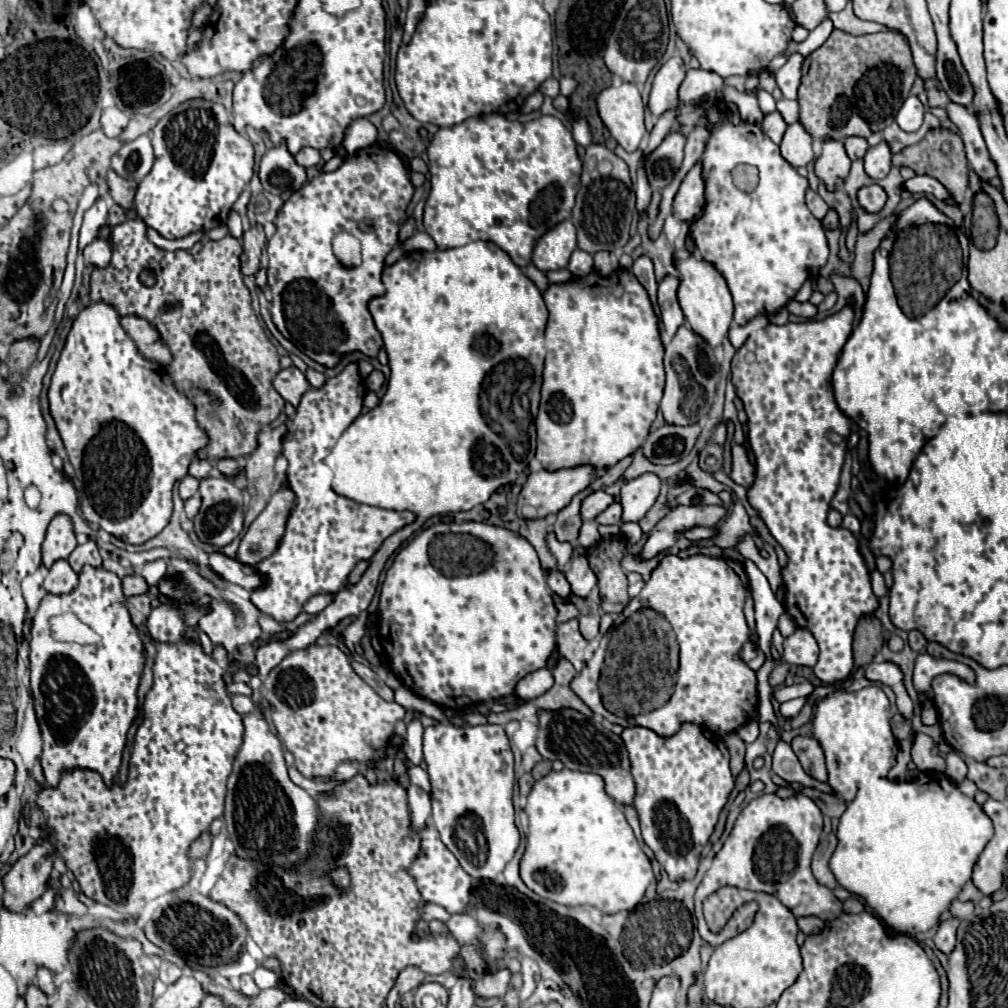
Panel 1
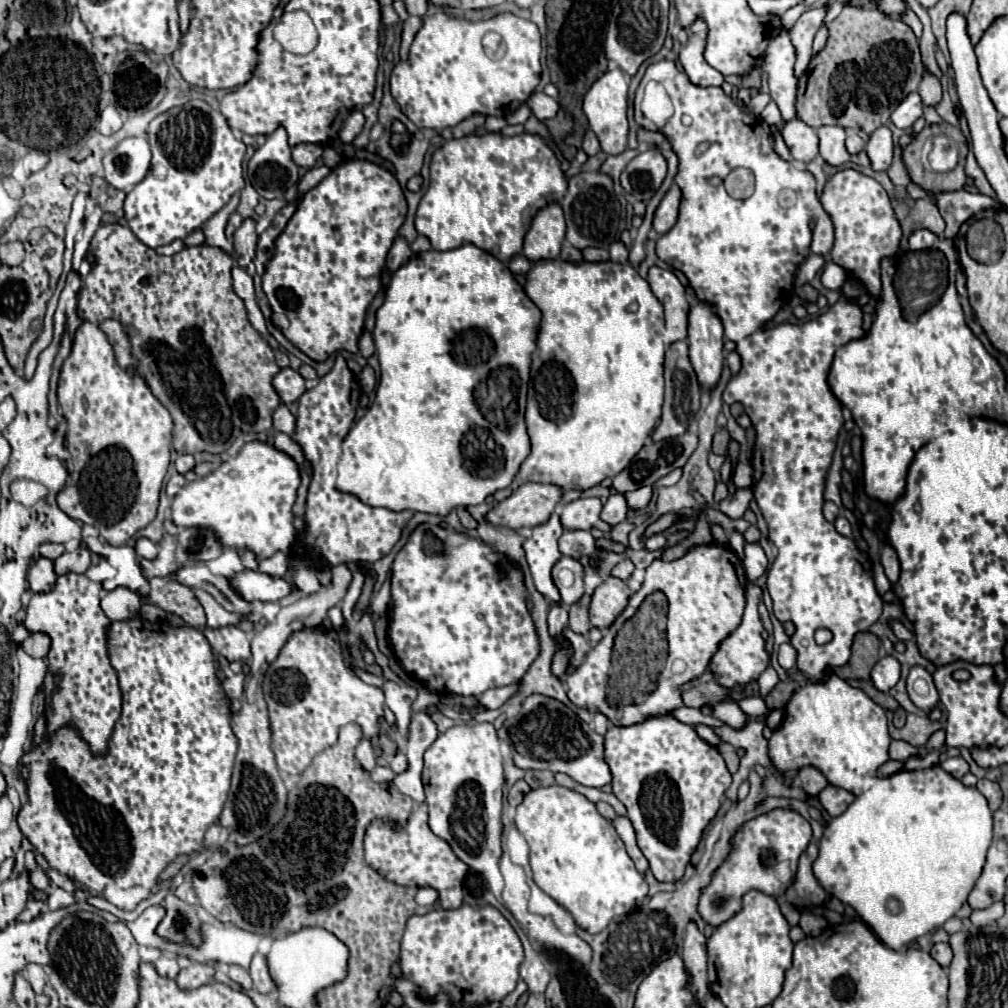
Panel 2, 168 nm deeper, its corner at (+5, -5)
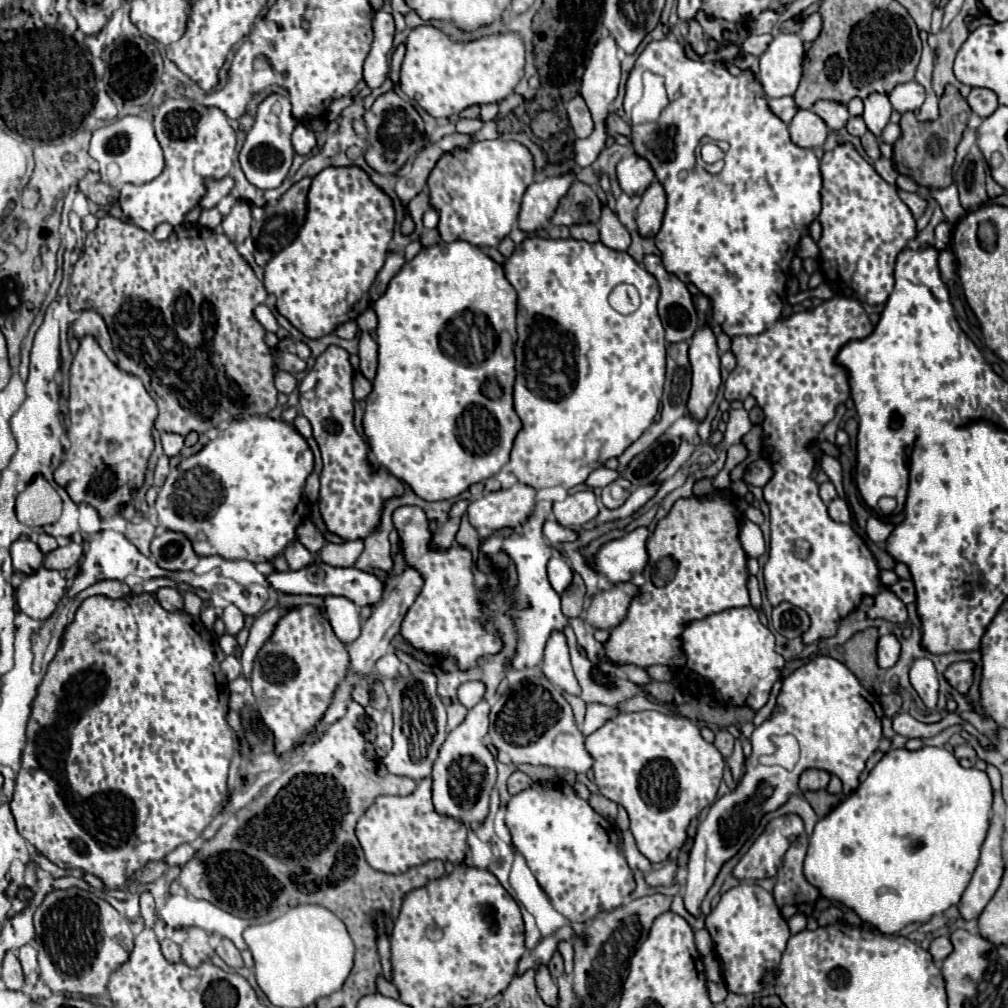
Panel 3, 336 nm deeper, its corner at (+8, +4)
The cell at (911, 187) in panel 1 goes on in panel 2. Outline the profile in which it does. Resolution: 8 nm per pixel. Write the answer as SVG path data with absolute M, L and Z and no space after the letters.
M953 191L953 193L943 193L935 195L937 197L937 207L947 223L945 237L954 239L959 232L959 227L973 217L975 213L983 209L1001 209L1003 205L997 199L991 199L981 193L969 193L969 191Z

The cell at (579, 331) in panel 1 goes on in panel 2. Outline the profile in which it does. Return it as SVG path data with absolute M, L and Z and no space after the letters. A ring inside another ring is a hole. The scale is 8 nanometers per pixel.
M539 259L529 269L523 289L525 289L525 295L541 309L541 323L539 323L539 331L537 331L537 347L531 355L531 383L529 383L529 399L527 399L527 411L525 411L527 433L531 437L531 453L521 463L519 477L523 481L533 481L533 483L551 483L551 485L561 487L563 491L569 491L569 489L585 491L585 489L599 485L603 479L615 477L619 471L623 471L627 467L627 463L631 463L631 459L645 445L649 433L653 431L655 423L661 417L665 389L664 360L666 351L662 340L665 329L663 307L661 307L659 299L655 299L649 283L635 271L635 267L631 263L625 263L625 265L613 263L613 261L587 263L585 259L579 263L571 263L571 261L563 261L563 259ZM633 301L639 303L637 313L629 313L625 309Z

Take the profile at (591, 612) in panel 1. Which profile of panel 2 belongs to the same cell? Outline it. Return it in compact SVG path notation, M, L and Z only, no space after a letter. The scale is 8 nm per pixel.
M583 595L577 603L571 605L569 609L569 627L575 631L575 633L581 633L581 635L587 635L587 631L591 629L590 617L589 617L589 605L591 596Z

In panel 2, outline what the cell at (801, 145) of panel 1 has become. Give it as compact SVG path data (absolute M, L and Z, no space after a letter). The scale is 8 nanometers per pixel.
M791 119L781 133L783 133L783 139L785 139L795 161L809 163L817 157L819 137L817 137L817 131L813 127L809 127L801 119Z

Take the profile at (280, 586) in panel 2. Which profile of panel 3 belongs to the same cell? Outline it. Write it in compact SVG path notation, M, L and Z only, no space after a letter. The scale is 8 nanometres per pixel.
M324 562L310 564L296 572L292 572L292 570L272 572L266 576L266 582L280 594L310 594L310 596L330 596L332 594L332 596L344 596L358 606L374 606L384 592L382 580L378 580L374 574L358 570L358 568L334 568Z

